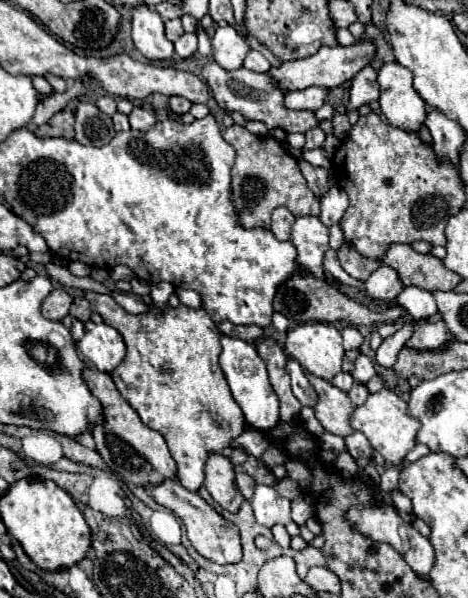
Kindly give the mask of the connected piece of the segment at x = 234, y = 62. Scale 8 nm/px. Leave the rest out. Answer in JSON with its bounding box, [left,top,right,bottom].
[211,26,249,70]

